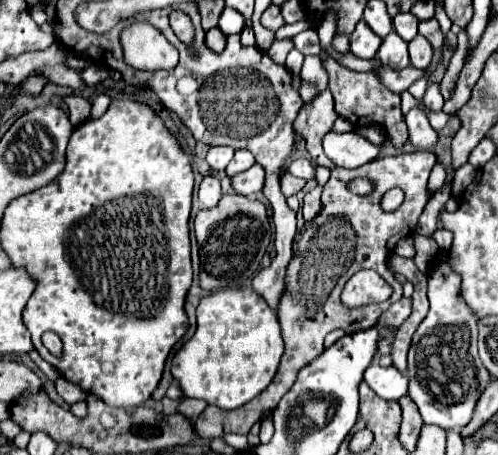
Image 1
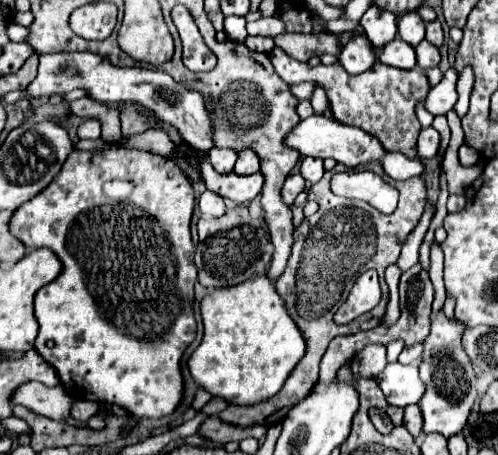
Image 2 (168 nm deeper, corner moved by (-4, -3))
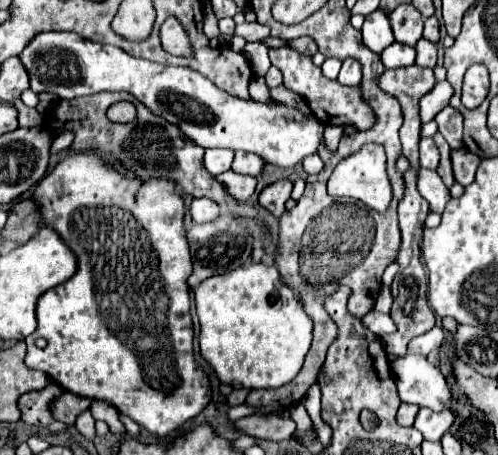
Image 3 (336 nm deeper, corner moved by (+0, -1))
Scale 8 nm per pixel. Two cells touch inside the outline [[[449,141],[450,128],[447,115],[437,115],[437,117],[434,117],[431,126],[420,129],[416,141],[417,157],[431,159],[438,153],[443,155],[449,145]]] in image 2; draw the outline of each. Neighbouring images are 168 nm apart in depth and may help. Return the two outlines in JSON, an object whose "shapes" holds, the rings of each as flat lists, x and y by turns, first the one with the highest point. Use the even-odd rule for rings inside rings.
{"shapes":[[[437,115,437,117,434,117,432,126,440,134,440,153,443,155,450,141,450,128,448,126,447,115]],[[433,126,422,127,416,141,417,157,431,159,440,153,440,134]]]}

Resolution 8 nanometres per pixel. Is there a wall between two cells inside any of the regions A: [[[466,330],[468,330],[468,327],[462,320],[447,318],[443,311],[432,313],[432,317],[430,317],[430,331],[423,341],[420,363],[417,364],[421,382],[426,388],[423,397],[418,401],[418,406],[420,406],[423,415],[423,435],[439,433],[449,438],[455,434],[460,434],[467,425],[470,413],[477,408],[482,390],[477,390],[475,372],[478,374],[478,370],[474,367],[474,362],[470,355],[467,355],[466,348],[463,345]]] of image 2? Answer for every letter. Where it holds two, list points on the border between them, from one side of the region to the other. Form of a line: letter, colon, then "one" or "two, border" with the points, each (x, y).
A: one

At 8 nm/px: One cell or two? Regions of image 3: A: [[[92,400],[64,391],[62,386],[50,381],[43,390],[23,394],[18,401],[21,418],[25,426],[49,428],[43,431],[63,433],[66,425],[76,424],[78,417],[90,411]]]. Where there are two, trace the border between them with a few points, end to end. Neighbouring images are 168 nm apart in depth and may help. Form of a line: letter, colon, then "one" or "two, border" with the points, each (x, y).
A: two, border (64, 392), (53, 401), (51, 413), (65, 425)

